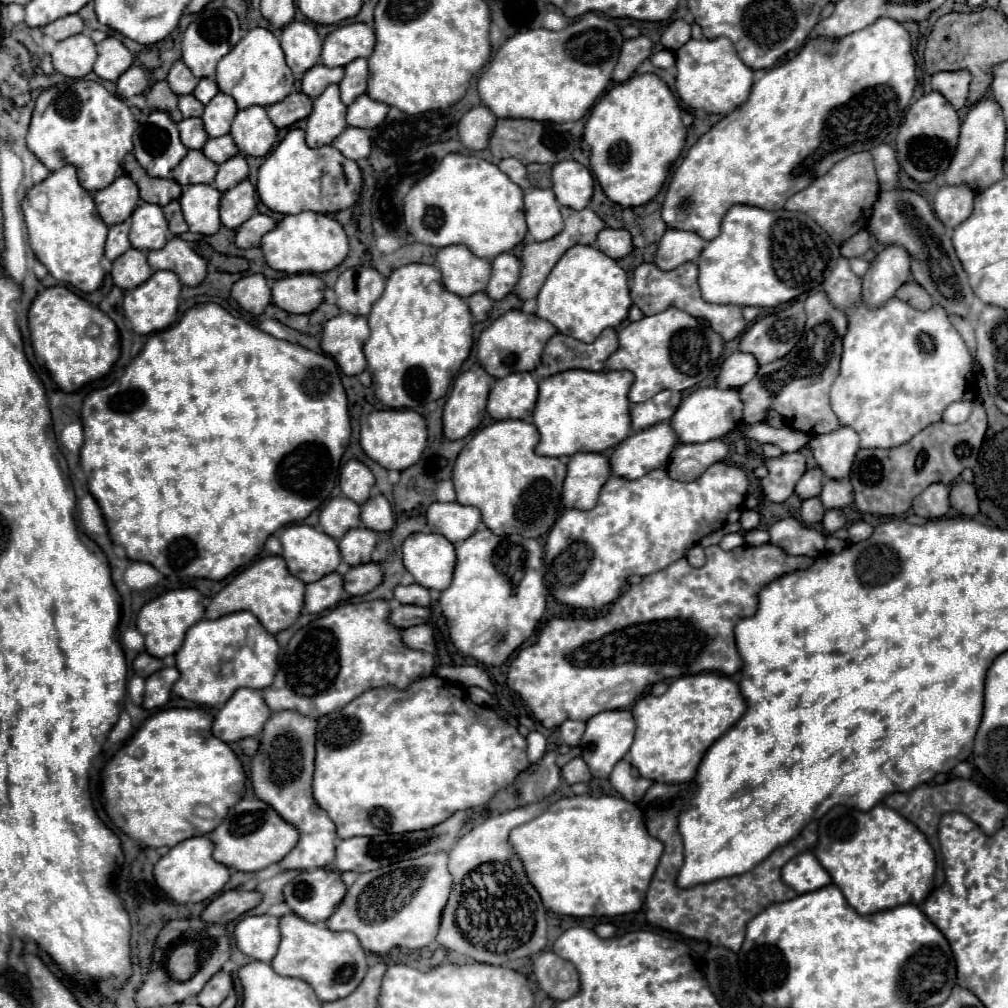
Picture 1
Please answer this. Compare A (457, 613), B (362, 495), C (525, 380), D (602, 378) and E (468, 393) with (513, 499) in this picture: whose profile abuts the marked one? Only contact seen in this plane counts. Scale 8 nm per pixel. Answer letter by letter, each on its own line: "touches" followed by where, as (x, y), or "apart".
A: touches (510, 534)
B: apart
C: touches (508, 418)
D: touches (538, 443)
E: touches (474, 431)

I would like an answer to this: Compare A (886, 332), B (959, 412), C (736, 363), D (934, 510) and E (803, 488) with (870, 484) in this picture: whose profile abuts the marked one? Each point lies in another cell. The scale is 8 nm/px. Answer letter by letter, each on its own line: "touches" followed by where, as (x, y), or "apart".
A: touches (901, 444)
B: touches (954, 423)
C: apart
D: touches (925, 489)
E: apart

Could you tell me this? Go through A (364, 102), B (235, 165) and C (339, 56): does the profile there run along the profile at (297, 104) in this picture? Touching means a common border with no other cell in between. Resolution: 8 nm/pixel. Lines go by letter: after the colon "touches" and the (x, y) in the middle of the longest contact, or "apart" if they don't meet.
A: apart
B: apart
C: apart

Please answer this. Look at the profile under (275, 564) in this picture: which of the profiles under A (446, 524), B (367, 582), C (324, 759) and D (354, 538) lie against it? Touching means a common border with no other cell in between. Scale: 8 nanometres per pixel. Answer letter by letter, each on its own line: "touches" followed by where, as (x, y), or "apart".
A: apart
B: apart
C: apart
D: apart

